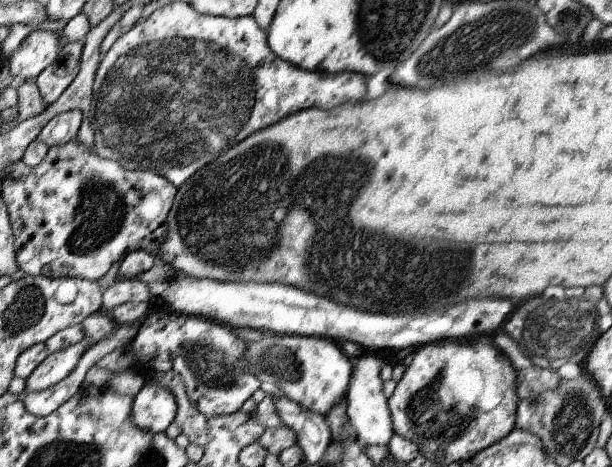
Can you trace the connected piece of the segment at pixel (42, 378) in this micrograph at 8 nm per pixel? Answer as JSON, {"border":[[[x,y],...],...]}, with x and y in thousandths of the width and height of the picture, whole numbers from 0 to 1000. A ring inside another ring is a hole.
{"border":[[[137,726],[111,747],[78,758],[56,799],[49,799],[49,807],[42,812],[39,846],[69,839],[72,833],[98,820],[101,812],[108,812],[124,790],[124,782],[131,777],[145,741],[145,728]]]}

